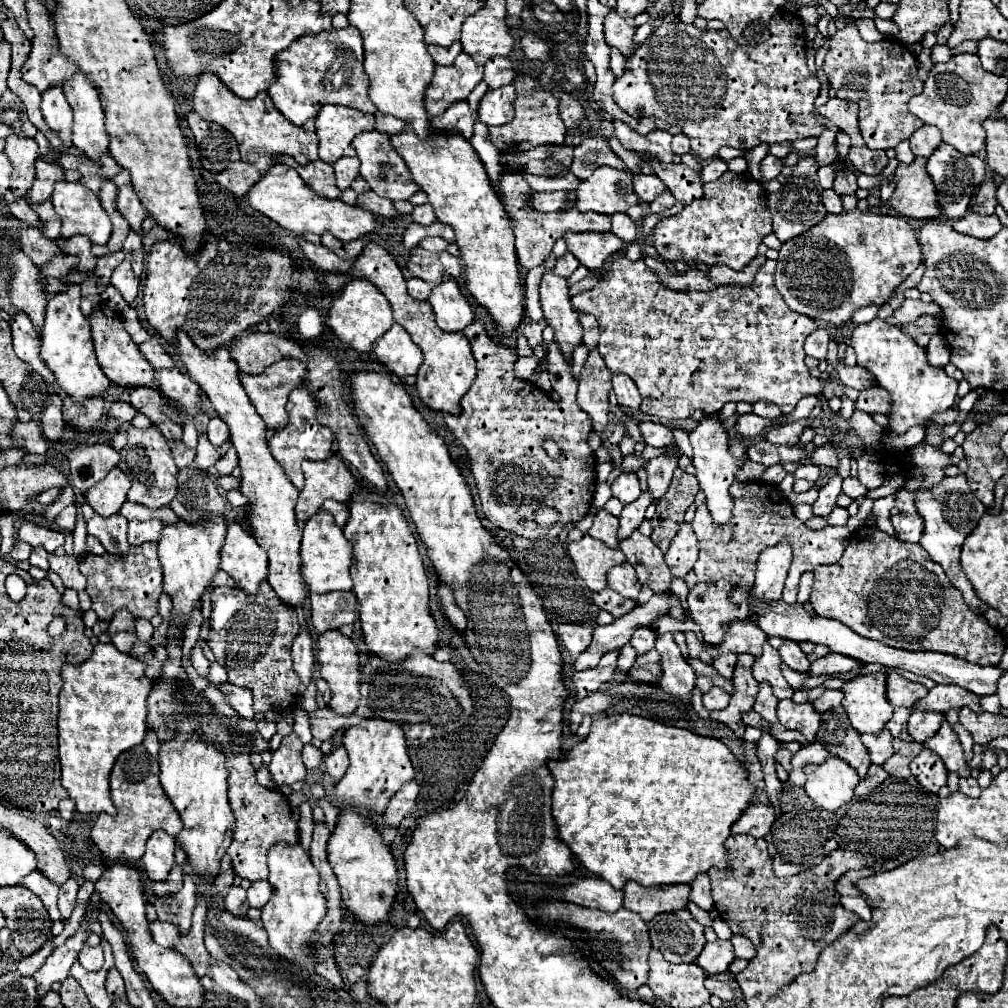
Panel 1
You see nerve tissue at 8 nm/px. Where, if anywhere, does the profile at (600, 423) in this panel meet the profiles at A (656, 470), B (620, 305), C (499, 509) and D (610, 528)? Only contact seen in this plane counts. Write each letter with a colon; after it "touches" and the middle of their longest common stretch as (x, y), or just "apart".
A: apart
B: touches (603, 361)
C: touches (584, 410)
D: apart

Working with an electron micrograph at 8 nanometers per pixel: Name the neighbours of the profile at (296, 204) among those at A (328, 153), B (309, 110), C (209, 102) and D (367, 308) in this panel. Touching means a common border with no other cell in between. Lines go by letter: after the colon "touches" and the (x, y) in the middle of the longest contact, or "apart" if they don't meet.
A: apart
B: apart
C: touches (268, 168)
D: apart

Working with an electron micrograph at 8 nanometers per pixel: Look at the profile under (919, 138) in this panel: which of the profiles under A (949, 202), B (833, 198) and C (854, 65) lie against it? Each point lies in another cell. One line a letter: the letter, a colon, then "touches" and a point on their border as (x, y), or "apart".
A: touches (934, 150)
B: apart
C: touches (915, 130)

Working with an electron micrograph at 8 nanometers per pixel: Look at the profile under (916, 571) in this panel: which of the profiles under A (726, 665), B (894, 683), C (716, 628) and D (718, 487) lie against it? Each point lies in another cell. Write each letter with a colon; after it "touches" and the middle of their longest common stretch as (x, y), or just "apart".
A: apart
B: apart
C: touches (838, 560)
D: apart

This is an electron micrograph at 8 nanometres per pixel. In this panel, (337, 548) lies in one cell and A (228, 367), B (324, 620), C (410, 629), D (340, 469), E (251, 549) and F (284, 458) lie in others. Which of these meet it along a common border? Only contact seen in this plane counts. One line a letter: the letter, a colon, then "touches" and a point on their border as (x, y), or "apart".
A: touches (299, 565)
B: touches (331, 591)
C: touches (352, 557)
D: touches (313, 514)
E: apart
F: apart

